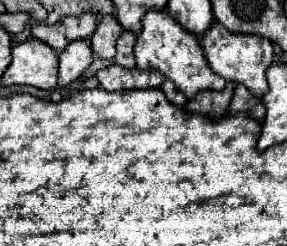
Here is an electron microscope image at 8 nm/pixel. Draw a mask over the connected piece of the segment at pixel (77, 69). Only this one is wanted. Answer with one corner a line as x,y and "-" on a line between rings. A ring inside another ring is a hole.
71,41
63,53
59,53
59,87
73,83
93,61
89,41

